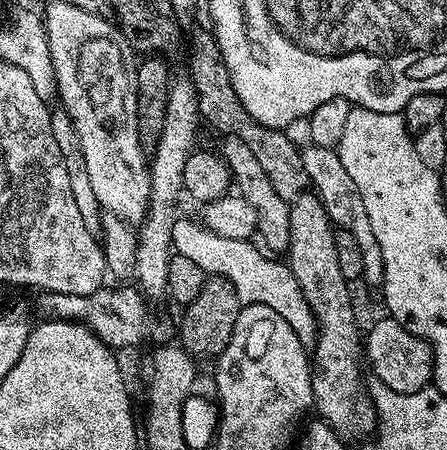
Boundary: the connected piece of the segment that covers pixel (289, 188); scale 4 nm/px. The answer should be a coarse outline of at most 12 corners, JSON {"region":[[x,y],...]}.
{"region":[[215,36],[193,39],[186,73],[201,118],[242,139],[274,191],[309,188],[289,134],[242,107]]}

